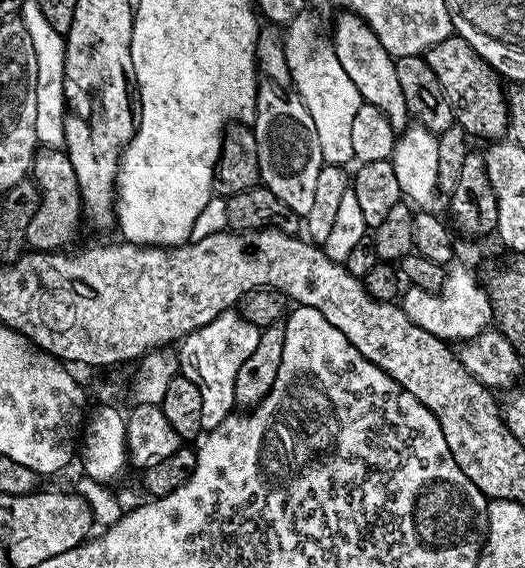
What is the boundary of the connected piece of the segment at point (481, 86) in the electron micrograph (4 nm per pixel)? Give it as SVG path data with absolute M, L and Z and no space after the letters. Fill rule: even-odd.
M457 34L444 38L444 42L436 42L424 53L426 65L440 82L444 94L454 111L457 127L465 130L467 137L479 136L485 142L503 139L508 129L508 104L503 83L497 72L485 64Z

